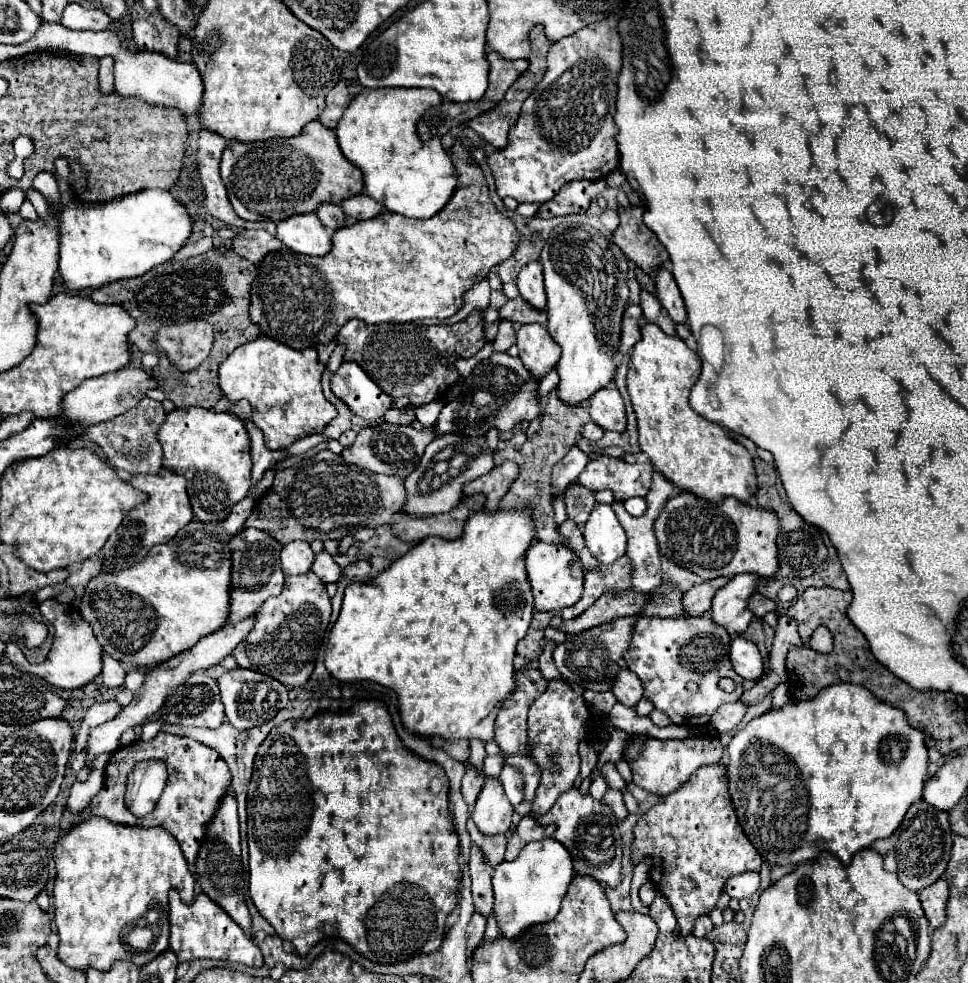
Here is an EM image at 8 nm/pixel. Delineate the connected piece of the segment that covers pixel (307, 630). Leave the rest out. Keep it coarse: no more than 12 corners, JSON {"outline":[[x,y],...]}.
{"outline":[[287,577],[233,653],[305,685],[331,617],[325,583]]}

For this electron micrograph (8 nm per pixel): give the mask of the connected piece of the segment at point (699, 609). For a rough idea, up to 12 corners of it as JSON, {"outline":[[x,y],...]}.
{"outline":[[727,577],[699,583],[683,593],[687,617],[701,617],[711,609],[717,589]]}

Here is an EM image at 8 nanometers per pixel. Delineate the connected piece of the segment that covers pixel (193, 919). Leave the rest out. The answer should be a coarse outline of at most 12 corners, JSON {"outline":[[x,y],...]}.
{"outline":[[169,893],[179,963],[217,959],[261,967],[263,955],[205,893]]}

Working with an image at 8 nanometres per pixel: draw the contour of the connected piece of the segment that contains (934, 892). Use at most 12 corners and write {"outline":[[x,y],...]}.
{"outline":[[945,879],[919,891],[933,929],[945,923],[949,885]]}

